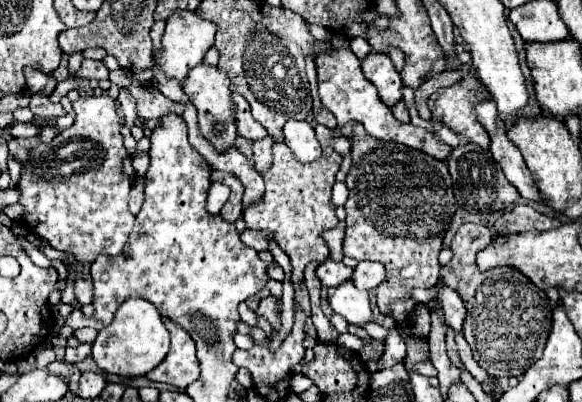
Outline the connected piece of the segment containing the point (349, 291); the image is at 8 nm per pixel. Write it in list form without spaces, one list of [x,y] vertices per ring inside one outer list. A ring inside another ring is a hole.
[[[344,281],[336,289],[328,289],[328,303],[332,305],[334,313],[346,317],[350,325],[362,327],[364,323],[372,321],[370,297],[366,291],[358,291],[352,281]]]

